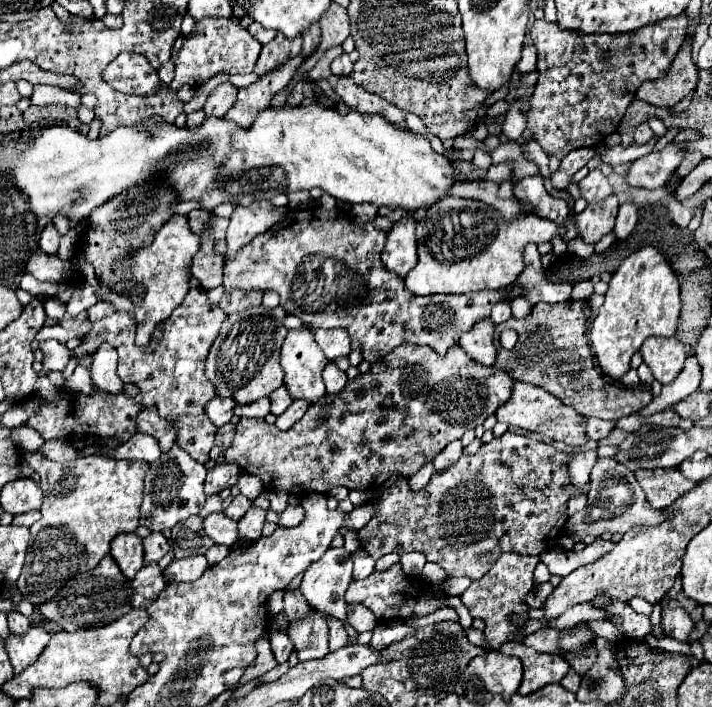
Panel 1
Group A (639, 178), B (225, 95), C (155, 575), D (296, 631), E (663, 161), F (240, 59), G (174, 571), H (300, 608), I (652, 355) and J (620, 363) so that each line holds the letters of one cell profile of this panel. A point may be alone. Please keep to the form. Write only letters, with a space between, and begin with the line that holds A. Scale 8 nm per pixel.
A E
B
C
D
F
G
H
I
J

